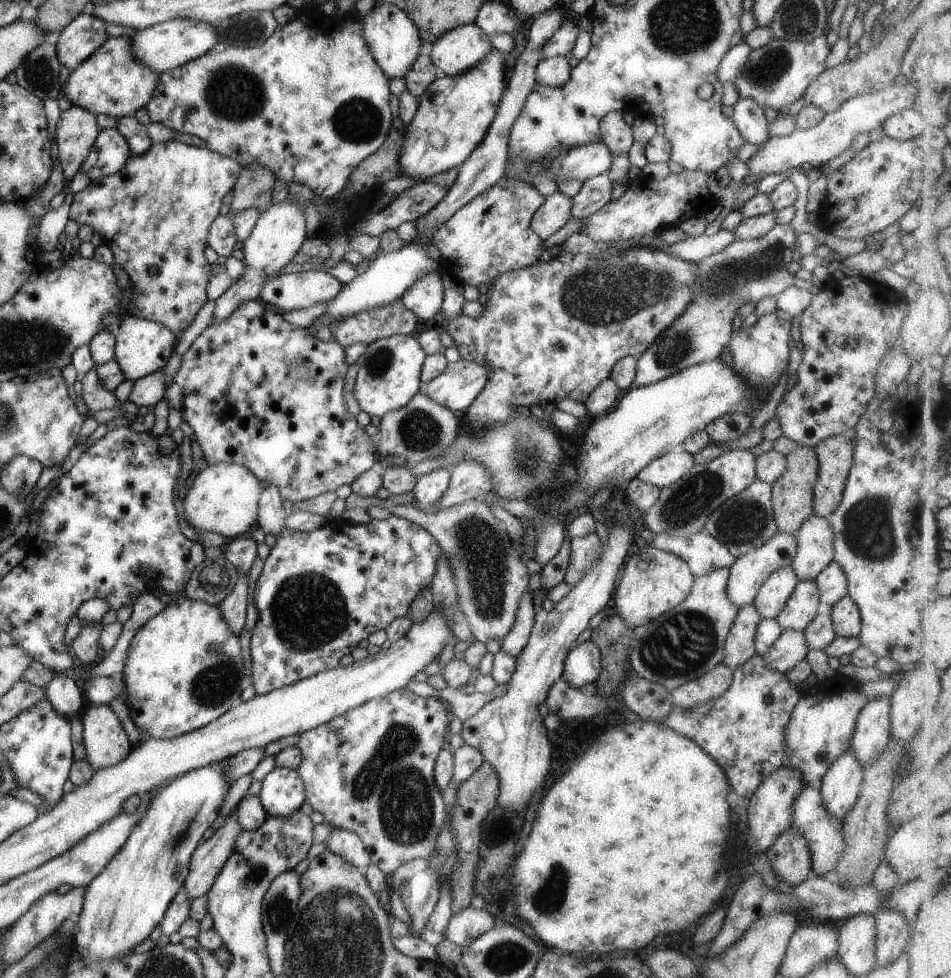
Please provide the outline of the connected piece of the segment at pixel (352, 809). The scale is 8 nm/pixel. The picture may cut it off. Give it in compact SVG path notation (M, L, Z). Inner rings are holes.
M403 687L402 689L390 692L387 696L378 699L371 699L369 702L348 710L345 714L331 719L329 722L318 726L317 728L301 733L297 743L297 748L302 752L302 763L297 769L299 777L305 785L306 801L314 811L324 815L325 822L330 826L339 827L355 834L364 842L371 861L373 861L387 876L391 875L402 864L411 859L421 857L428 859L436 850L438 838L442 835L443 829L447 824L447 807L445 806L442 790L435 782L435 763L439 753L443 750L442 744L448 739L450 733L450 723L448 721L448 712L446 704L442 704L439 698L423 698L417 696Z

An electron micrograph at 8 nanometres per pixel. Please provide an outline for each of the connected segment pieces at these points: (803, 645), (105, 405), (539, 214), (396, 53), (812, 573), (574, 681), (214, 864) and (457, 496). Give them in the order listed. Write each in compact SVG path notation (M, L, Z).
M784 630L762 658L766 669L786 674L806 659L809 650L802 631Z
M97 366L84 376L81 380L83 385L82 398L86 403L89 411L102 411L105 409L119 408L126 413L139 415L139 407L131 402L120 403L113 391L107 390L102 385L102 380L98 377Z
M558 190L545 198L545 202L536 210L531 219L532 231L546 241L551 234L560 230L573 217L571 216L572 200Z
M376 4L369 14L362 17L361 34L375 64L389 80L404 78L420 54L422 42L418 30L405 10L400 10L396 5Z
M810 516L794 535L797 552L791 568L799 581L815 581L833 562L833 533L827 518Z
M591 639L586 640L568 652L561 678L576 689L594 683L601 672L601 658L598 646Z
M232 812L226 817L224 826L196 848L191 857L189 874L181 889L190 901L210 891L242 830Z
M463 461L450 472L451 480L448 491L444 492L435 503L438 509L448 509L467 499L484 498L484 494L491 490L489 475L476 462Z

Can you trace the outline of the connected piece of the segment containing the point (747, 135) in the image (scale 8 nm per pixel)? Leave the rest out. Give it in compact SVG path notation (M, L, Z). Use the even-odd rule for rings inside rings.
M741 97L734 105L731 120L743 135L746 143L762 145L770 138L765 108L756 100Z

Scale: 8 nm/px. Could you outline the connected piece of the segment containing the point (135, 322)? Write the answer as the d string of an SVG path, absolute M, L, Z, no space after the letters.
M130 315L121 322L120 332L116 338L115 360L118 362L124 377L132 381L150 375L165 368L177 346L178 336L174 332L155 321L148 321Z

